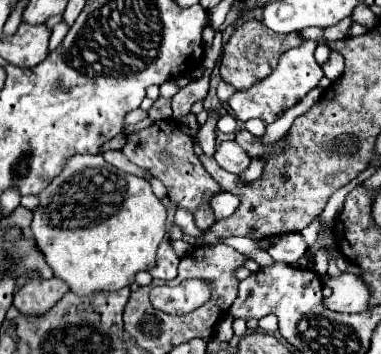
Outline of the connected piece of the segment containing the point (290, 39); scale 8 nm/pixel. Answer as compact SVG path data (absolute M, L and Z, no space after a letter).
M251 19L245 21L241 25L235 27L231 39L225 43L223 55L221 55L221 63L219 63L219 73L221 79L225 83L231 83L237 91L243 91L251 85L255 85L257 81L265 79L267 75L273 73L273 69L277 67L279 57L291 49L291 47L299 47L303 43L303 39L299 37L299 33L289 33L289 35L281 35L281 33L273 33L269 31L265 25L261 25L261 21Z

